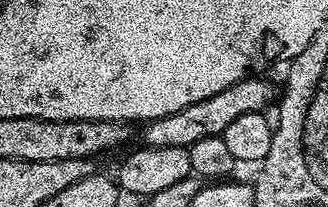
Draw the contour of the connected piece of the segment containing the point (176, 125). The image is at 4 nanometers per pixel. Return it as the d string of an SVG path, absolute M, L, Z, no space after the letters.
M251 76L232 84L232 88L224 88L224 92L216 92L216 96L208 96L208 100L200 100L196 104L188 104L188 108L180 108L180 112L172 112L163 118L155 118L145 123L141 141L147 146L163 146L164 148L189 148L196 140L204 140L204 136L221 136L224 128L236 120L236 116L244 116L248 112L262 112L270 101L273 103L274 86L266 76Z

